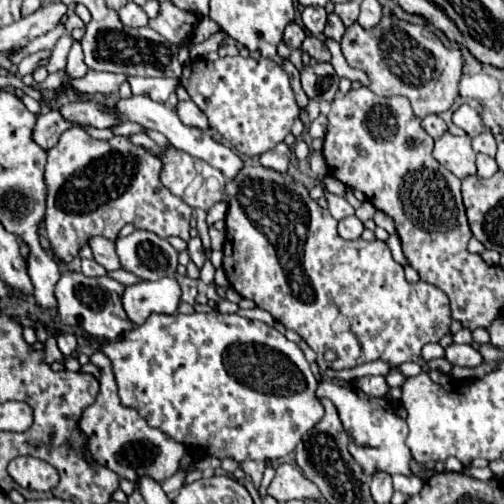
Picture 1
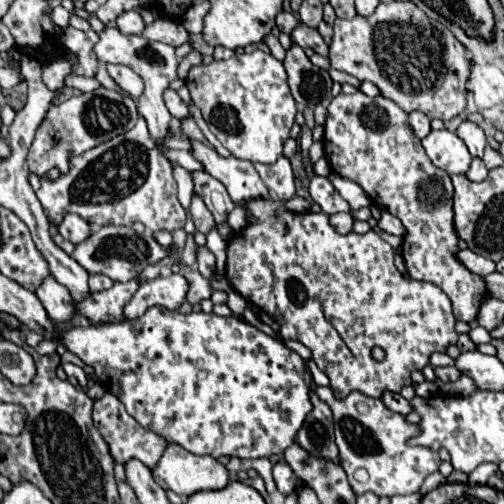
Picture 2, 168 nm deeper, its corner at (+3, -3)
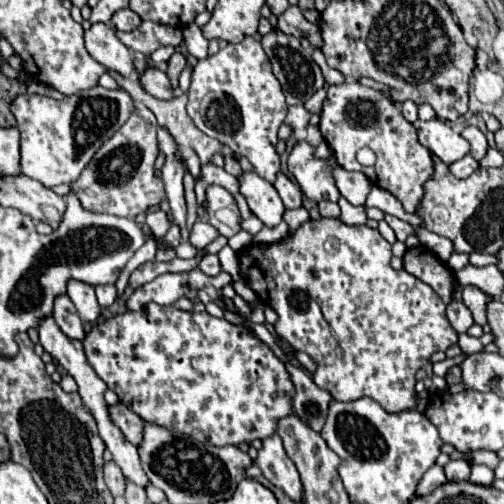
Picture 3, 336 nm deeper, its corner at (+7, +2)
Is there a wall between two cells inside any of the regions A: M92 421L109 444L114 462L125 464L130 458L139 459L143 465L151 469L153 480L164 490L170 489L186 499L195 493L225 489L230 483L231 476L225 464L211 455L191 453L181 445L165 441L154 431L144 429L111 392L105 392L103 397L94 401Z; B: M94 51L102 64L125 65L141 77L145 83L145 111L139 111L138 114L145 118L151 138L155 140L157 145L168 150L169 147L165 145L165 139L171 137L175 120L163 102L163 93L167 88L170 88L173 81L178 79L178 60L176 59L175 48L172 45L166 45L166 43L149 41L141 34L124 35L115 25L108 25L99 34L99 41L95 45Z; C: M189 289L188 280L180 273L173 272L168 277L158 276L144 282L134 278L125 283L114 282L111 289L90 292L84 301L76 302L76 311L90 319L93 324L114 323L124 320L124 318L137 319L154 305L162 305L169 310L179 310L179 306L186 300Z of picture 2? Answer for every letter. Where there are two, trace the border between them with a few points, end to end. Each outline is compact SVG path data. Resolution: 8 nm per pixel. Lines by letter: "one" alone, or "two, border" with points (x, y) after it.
A: two, border (168, 442), (160, 456), (152, 469)
B: one
C: two, border (140, 282), (138, 289), (122, 309), (124, 317)

